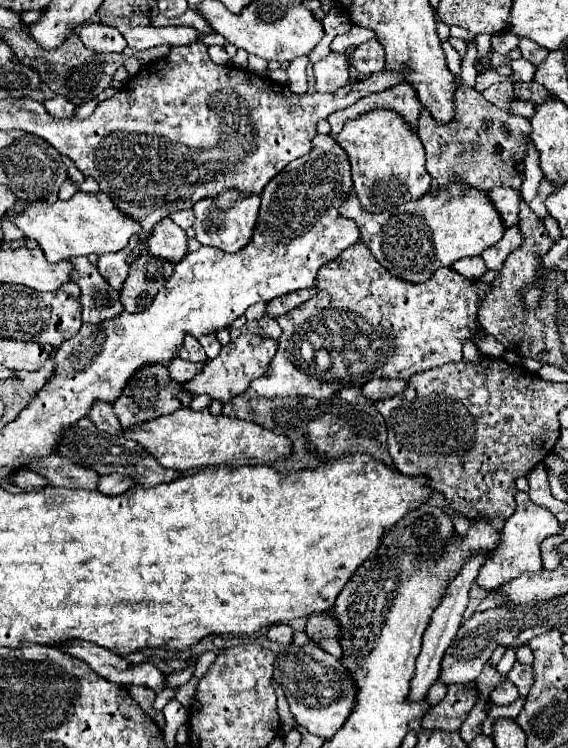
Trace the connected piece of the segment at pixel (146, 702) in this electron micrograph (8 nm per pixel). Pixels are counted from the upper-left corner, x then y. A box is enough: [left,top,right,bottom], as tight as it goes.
[123,686,165,730]

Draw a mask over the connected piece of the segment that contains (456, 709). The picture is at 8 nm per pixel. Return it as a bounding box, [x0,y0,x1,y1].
[421,686,477,732]

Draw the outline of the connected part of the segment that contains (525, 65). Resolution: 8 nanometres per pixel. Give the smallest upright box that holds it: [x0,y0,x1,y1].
[509,60,537,82]

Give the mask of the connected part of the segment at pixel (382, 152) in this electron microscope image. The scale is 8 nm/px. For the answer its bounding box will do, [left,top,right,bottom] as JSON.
[337,110,431,212]

